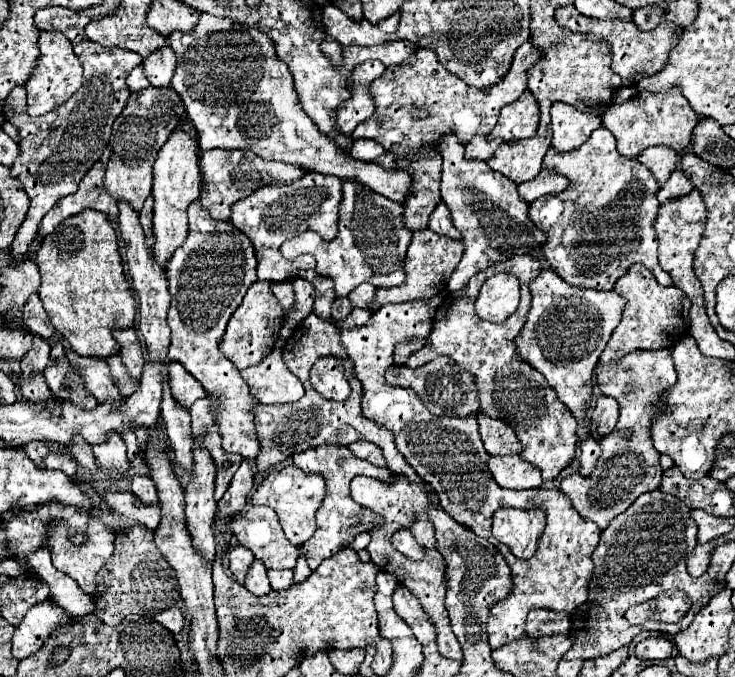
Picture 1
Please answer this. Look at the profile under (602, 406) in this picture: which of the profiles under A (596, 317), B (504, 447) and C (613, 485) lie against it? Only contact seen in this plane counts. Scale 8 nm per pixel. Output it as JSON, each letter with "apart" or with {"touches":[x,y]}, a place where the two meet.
{"A":{"touches":[595,426]},"B":"apart","C":{"touches":[618,414]}}

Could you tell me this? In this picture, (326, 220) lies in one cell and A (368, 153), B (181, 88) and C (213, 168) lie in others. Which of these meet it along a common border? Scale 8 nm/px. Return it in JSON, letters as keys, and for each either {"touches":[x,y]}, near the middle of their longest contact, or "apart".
{"A":"apart","B":{"touches":[326,174]},"C":{"touches":[261,187]}}

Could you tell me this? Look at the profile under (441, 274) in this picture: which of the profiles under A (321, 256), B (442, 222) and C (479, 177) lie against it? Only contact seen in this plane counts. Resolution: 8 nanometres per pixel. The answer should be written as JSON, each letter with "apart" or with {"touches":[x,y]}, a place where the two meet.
{"A":{"touches":[404,267]},"B":{"touches":[443,235]},"C":{"touches":[457,263]}}

